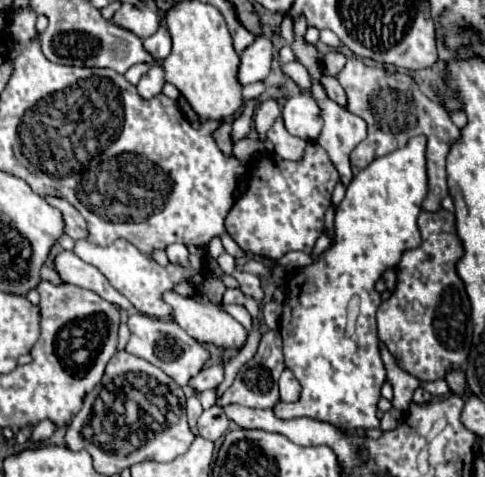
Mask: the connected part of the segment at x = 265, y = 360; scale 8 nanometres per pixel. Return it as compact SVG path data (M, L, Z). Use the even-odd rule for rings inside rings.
M269 330L261 336L259 342L259 350L257 354L241 366L233 386L219 398L219 406L227 406L227 404L243 404L249 408L273 408L275 402L279 402L279 388L277 388L277 380L281 376L281 372L285 370L283 364L283 352L281 352L281 338L277 330Z

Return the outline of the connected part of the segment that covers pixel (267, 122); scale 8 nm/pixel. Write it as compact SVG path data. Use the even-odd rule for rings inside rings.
M267 100L257 108L257 112L255 112L255 130L259 134L259 140L265 140L267 130L271 128L271 124L275 122L275 118L279 114L281 114L281 110L279 110L279 104L275 100Z

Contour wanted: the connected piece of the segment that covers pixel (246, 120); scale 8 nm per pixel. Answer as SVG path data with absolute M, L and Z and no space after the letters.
M251 100L251 102L247 104L245 114L243 114L239 120L235 120L235 124L233 124L233 134L231 134L233 142L237 142L237 140L241 140L241 138L245 138L245 136L249 134L251 124L253 124L253 108L255 108L255 100Z

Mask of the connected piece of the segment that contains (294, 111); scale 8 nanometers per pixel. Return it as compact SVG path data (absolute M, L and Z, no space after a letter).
M299 94L287 98L283 106L283 120L285 128L307 142L319 138L319 130L323 128L323 120L319 116L319 106L309 94Z

